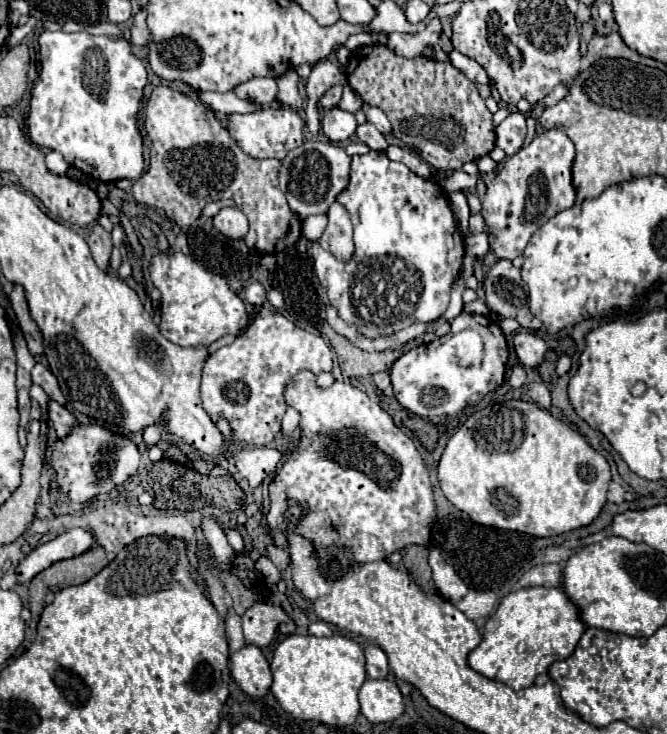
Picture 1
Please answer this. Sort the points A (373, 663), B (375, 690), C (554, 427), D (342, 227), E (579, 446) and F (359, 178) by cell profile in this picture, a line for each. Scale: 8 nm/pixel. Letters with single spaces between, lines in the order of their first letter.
A
B
C E
D
F

